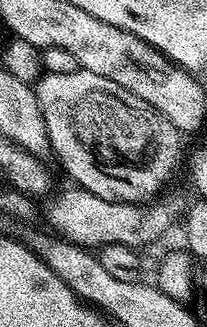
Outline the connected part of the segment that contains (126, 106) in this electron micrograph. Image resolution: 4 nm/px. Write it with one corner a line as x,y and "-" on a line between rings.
83,70
74,74
50,72
41,75
35,89
42,118
46,122
51,153
60,159
73,185
110,202
146,204
159,197
156,195
167,186
168,179
180,164
182,133
157,108
150,106
150,102
142,102
138,94
122,90
118,82
110,82
110,78
102,78
102,74
90,74

